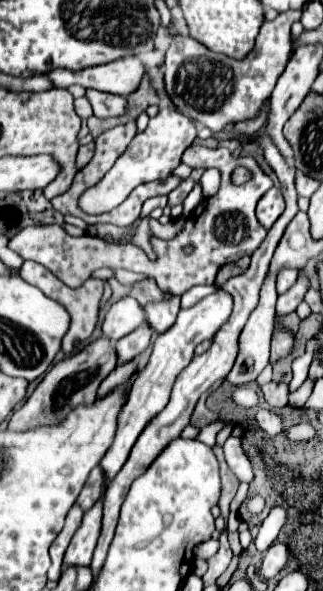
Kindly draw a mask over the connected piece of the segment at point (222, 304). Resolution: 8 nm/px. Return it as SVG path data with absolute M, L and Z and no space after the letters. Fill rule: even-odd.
M218 288L214 294L206 296L204 300L200 300L196 306L192 308L186 308L186 310L180 310L174 326L170 330L166 330L166 334L160 334L156 340L154 340L154 350L152 350L152 356L146 364L146 368L138 374L134 386L132 386L132 392L130 392L130 398L128 402L124 404L122 412L118 414L118 426L116 426L116 436L106 452L106 456L100 460L100 468L104 470L104 480L106 484L114 478L114 474L118 474L118 470L124 466L128 454L130 454L130 448L134 446L136 438L140 436L140 432L144 430L146 422L150 422L150 418L154 418L154 414L158 414L164 406L166 406L166 400L170 396L170 386L174 382L174 378L178 376L178 372L190 362L192 354L194 354L194 348L204 342L206 338L212 338L220 326L230 318L232 314L232 306L234 306L234 298L232 294L224 292L222 288Z

